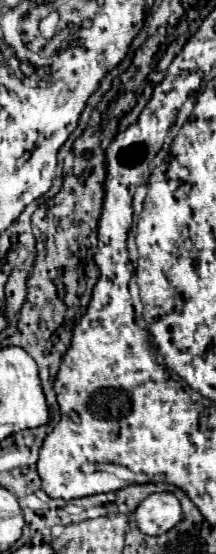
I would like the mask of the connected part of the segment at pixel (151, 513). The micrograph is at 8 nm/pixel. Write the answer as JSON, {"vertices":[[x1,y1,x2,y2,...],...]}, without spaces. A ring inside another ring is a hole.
{"vertices":[[150,494,134,510,138,528,148,536,160,536,182,520,182,508,174,494]]}

